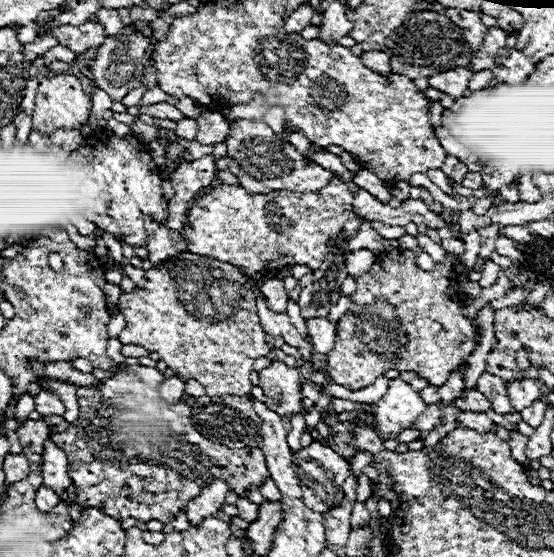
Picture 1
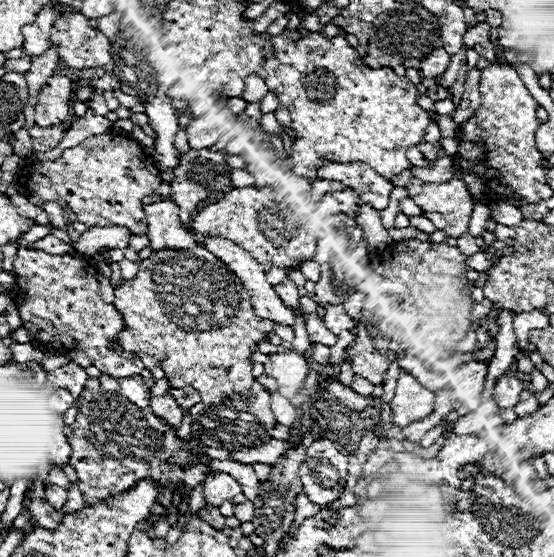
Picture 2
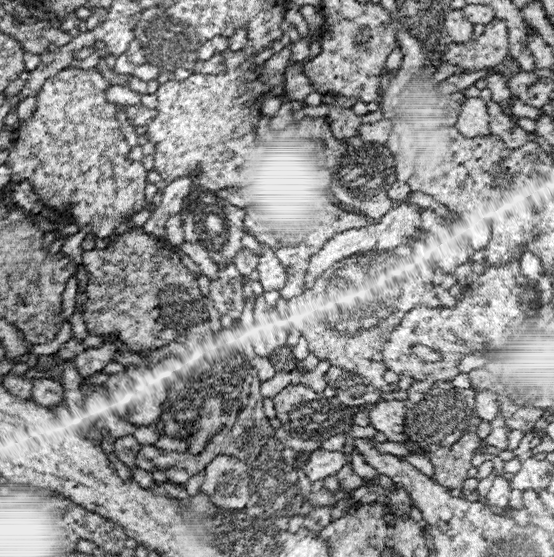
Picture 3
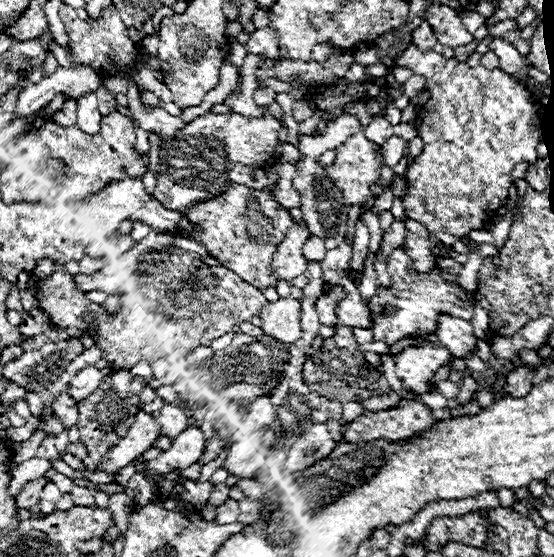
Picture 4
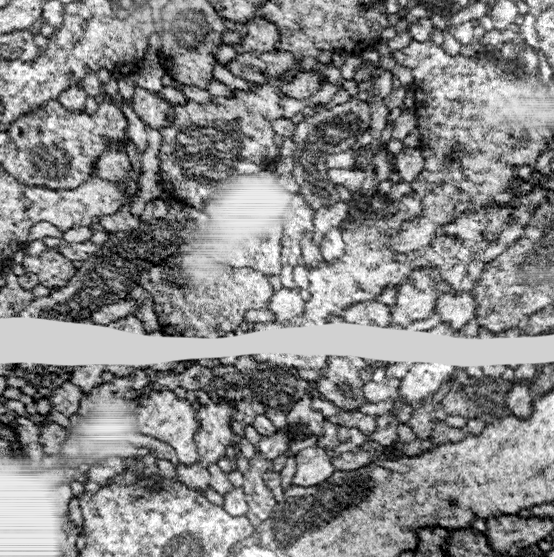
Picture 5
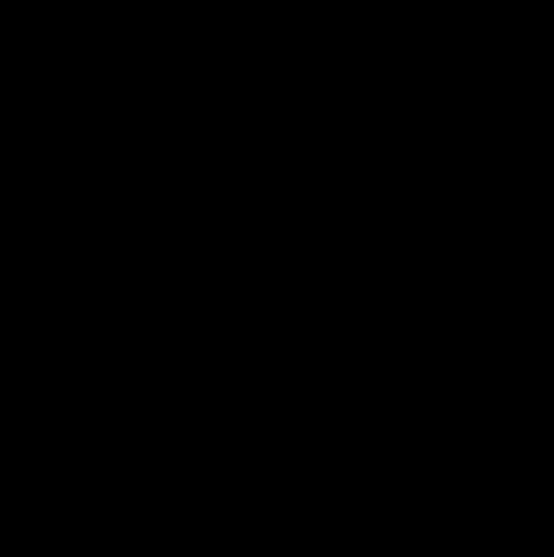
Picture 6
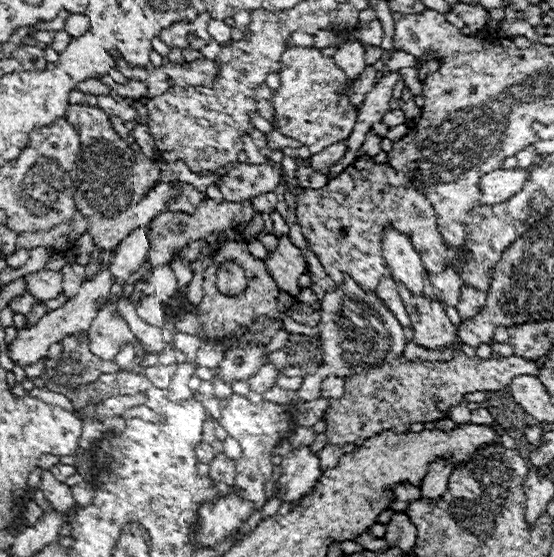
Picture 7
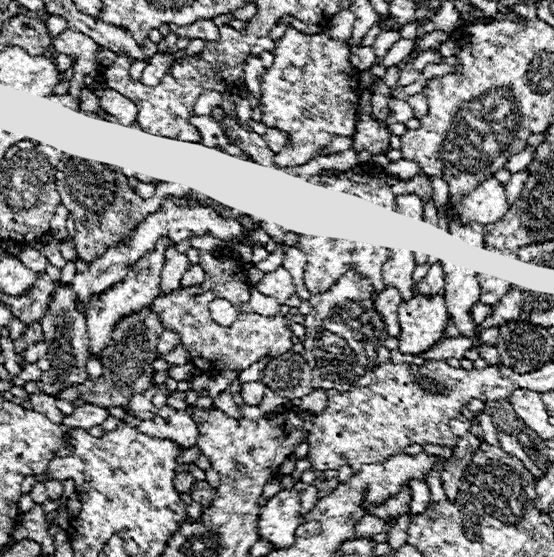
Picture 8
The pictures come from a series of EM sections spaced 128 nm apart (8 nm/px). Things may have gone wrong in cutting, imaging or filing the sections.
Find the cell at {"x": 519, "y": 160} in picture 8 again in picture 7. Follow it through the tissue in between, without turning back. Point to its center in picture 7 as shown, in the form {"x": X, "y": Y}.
{"x": 550, "y": 146}

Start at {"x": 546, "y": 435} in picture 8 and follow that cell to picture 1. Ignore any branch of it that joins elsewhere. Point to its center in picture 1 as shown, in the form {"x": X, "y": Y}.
{"x": 523, "y": 393}

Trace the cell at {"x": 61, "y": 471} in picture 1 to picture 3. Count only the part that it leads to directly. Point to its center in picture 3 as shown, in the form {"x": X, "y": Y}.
{"x": 498, "y": 431}

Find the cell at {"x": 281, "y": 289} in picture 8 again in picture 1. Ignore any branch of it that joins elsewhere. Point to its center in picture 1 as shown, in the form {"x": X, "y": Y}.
{"x": 282, "y": 385}

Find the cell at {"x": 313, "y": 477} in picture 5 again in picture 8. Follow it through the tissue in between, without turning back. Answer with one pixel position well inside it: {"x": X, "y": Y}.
{"x": 280, "y": 515}

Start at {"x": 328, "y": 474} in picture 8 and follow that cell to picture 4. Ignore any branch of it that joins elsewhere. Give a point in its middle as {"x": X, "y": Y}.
{"x": 395, "y": 424}

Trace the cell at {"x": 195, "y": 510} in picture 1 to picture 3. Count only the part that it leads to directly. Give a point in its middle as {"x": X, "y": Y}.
{"x": 317, "y": 465}

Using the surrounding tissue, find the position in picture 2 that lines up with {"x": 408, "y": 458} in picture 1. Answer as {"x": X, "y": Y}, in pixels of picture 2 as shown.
{"x": 409, "y": 457}

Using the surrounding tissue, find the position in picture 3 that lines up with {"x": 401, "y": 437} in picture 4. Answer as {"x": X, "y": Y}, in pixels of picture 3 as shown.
{"x": 145, "y": 459}

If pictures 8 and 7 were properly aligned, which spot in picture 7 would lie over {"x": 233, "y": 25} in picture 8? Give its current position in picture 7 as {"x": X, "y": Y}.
{"x": 230, "y": 33}

